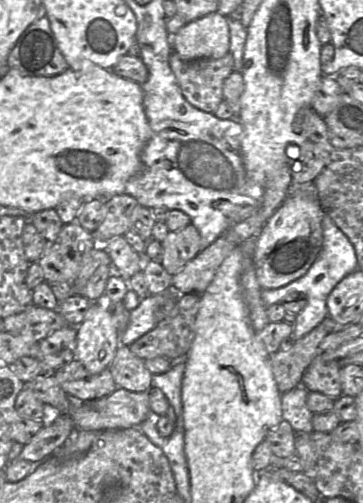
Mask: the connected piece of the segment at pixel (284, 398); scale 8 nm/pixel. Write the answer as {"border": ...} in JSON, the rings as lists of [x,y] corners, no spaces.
{"border":[[[298,385],[281,395],[282,417],[295,432],[311,433],[313,413],[308,409],[306,401],[308,390]]]}

